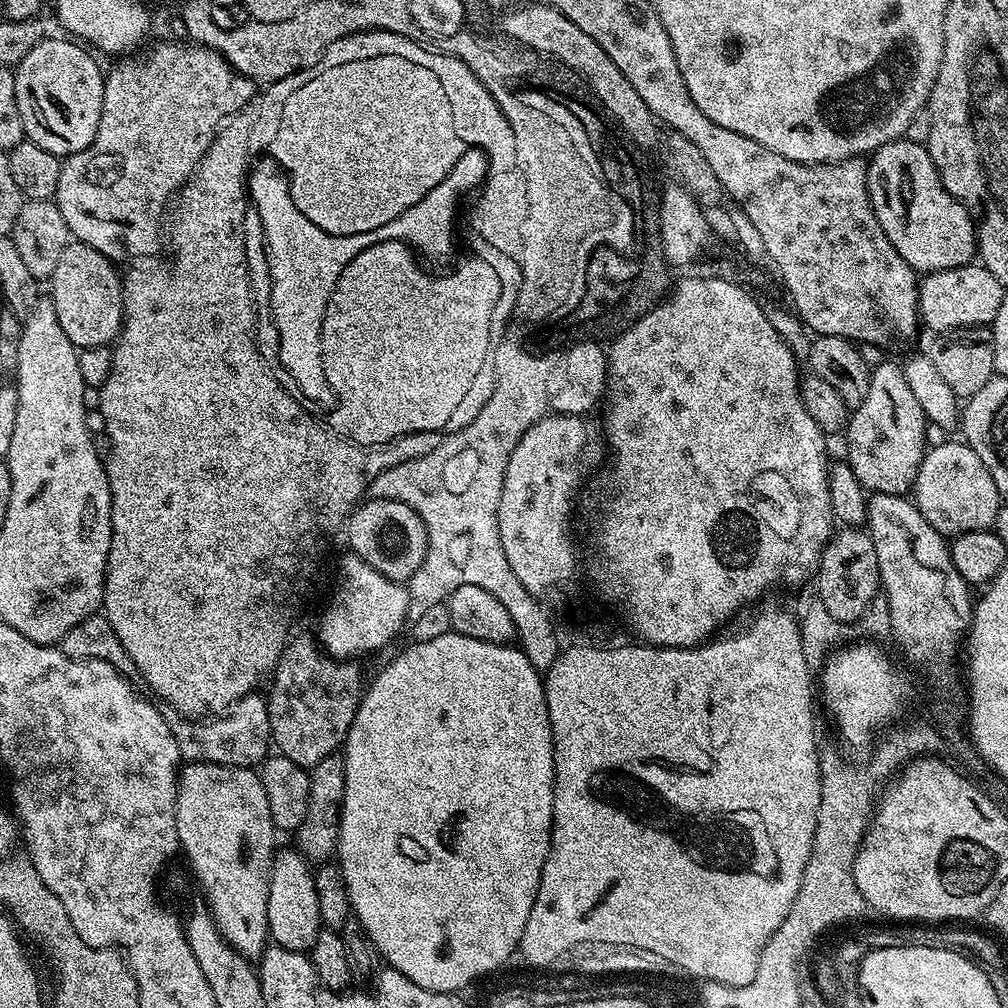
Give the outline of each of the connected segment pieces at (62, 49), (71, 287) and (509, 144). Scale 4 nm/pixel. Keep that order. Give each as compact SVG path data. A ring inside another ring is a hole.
M42 39L38 42L38 46L34 46L34 50L30 50L30 54L26 54L26 58L22 58L22 62L14 69L16 73L14 94L18 98L18 114L22 114L25 137L42 146L42 150L50 150L50 154L67 158L88 148L90 142L94 142L94 134L98 130L98 118L102 118L105 73L102 68L100 72L99 66L96 65L97 57L87 47L71 39L63 39Z
M69 242L62 251L62 256L55 267L50 285L50 299L54 302L54 310L58 310L58 322L62 322L62 330L66 330L66 338L77 348L93 348L94 346L108 346L120 335L120 328L124 324L124 286L121 273L116 273L117 265L98 250L88 244Z
M451 54L429 59L427 66L434 70L438 82L442 82L442 91L446 94L451 117L454 122L454 131L462 138L462 142L469 148L480 148L488 158L488 164L494 164L495 169L505 169L512 165L516 155L514 133L510 128L506 115L499 109L498 102L492 97L478 77L472 72L469 65Z

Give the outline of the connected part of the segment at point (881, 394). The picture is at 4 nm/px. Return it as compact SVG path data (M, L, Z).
M899 363L875 365L866 398L862 398L858 407L851 409L848 418L846 462L850 470L854 470L854 478L858 478L860 485L869 493L905 495L915 485L923 462L928 426L922 406L918 406L906 383L903 367Z

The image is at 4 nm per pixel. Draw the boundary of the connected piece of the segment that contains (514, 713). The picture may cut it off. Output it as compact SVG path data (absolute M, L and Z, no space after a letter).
M451 631L442 634L442 638L430 638L430 642L412 642L409 648L404 648L380 673L376 681L367 685L366 691L360 698L360 705L354 714L354 722L348 731L348 737L342 745L342 755L346 766L346 790L340 811L340 837L336 839L336 856L340 865L340 873L346 882L346 894L352 903L352 914L359 920L364 932L376 948L379 959L387 967L398 970L410 978L418 986L435 992L459 993L459 988L467 986L471 980L484 976L487 972L496 972L508 959L517 955L520 939L526 930L526 918L530 918L530 910L534 906L534 898L538 894L538 886L542 878L544 863L548 852L552 849L552 815L554 814L554 782L556 781L556 767L554 766L554 742L552 741L552 723L546 706L546 694L542 673L530 662L528 652L523 647L513 646L511 643L495 644L492 641L480 641L478 638L464 637L461 633Z

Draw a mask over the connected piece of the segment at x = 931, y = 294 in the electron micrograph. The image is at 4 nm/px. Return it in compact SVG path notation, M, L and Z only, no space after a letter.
M979 262L963 264L950 270L938 270L927 273L919 281L920 285L920 319L923 327L929 328L932 334L943 334L954 328L978 328L991 325L992 320L998 314L998 306L1002 306L1002 298L1006 295L1005 285L990 274L984 265Z

